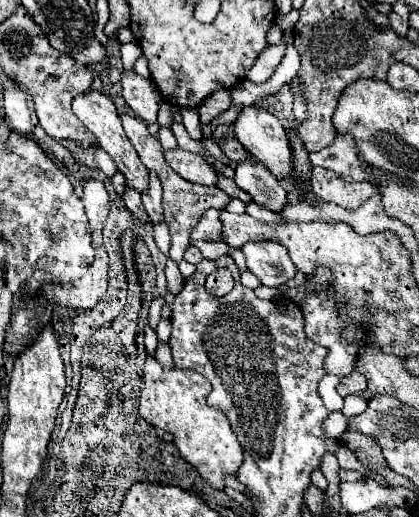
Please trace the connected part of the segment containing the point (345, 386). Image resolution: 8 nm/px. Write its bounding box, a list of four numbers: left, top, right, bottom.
[336,372,366,396]

